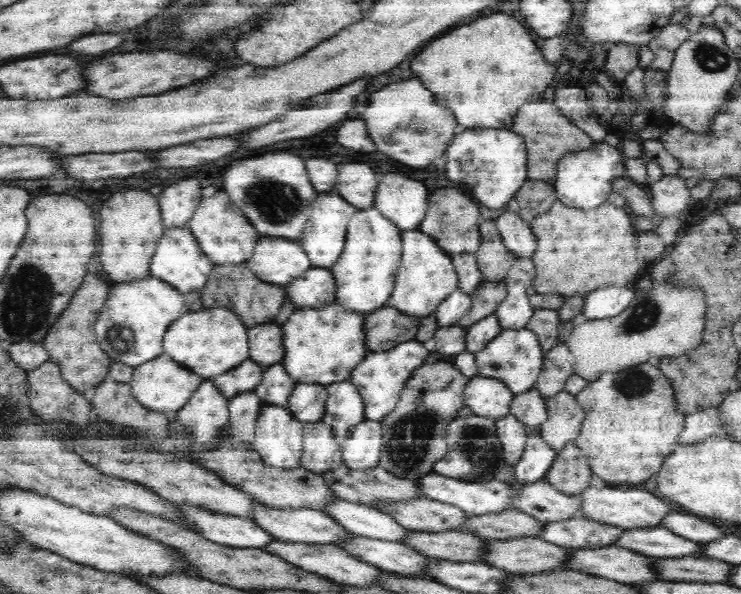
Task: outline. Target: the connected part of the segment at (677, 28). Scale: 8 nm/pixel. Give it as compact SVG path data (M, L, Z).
M668 24L654 40L647 43L654 54L653 61L648 68L657 71L669 71L674 60L674 54L678 46L690 38L690 32L685 26Z

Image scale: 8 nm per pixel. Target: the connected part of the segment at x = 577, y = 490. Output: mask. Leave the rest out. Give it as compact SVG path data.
M574 441L568 442L548 469L545 480L566 495L580 495L590 488L592 471L588 458Z

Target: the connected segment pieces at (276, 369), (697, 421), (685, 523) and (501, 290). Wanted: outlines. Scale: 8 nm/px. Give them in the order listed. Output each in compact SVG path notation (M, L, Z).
M280 362L264 368L261 383L254 392L264 405L286 405L295 386L296 381Z
M717 407L696 411L685 415L680 445L697 444L711 437L723 437L724 432Z
M682 510L666 513L661 525L678 536L700 543L718 540L725 535L721 528L706 521L702 522L697 516L684 513Z
M483 281L470 293L472 304L468 312L460 318L458 325L468 329L485 316L490 316L507 295L507 283L502 281Z

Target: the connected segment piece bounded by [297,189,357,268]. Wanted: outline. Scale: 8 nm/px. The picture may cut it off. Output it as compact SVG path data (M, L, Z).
M335 190L319 193L312 203L310 218L306 221L304 232L297 240L303 244L314 267L331 267L344 250L347 237L347 224L350 217L357 211L344 197Z

